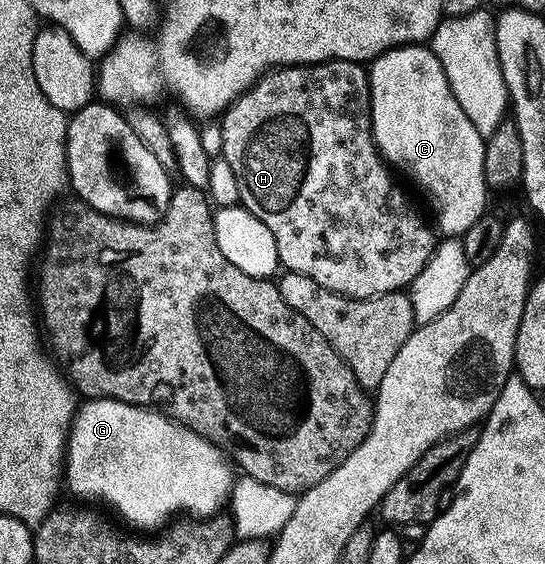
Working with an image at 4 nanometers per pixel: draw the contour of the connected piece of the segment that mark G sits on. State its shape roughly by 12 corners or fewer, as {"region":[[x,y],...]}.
{"region":[[77,405],[64,461],[79,501],[134,530],[231,499],[227,453],[187,424]]}

